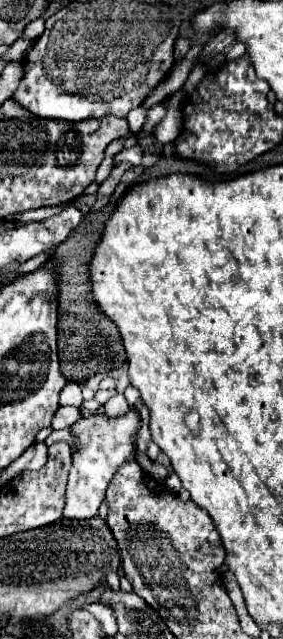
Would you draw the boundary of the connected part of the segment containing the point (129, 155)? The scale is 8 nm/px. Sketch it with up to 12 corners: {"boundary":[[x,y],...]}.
{"boundary":[[137,144],[116,154],[117,162],[130,162],[133,166],[142,163],[143,149]]}

